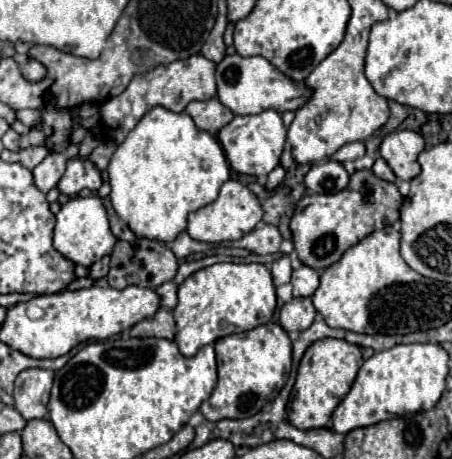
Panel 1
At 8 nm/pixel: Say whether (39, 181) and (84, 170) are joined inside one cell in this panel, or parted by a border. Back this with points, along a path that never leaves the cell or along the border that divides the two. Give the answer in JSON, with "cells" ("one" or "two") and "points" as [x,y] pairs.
{"cells":"two","points":[[56,187],[58,181],[60,181],[62,175],[65,173],[68,161],[72,158],[75,158]]}

